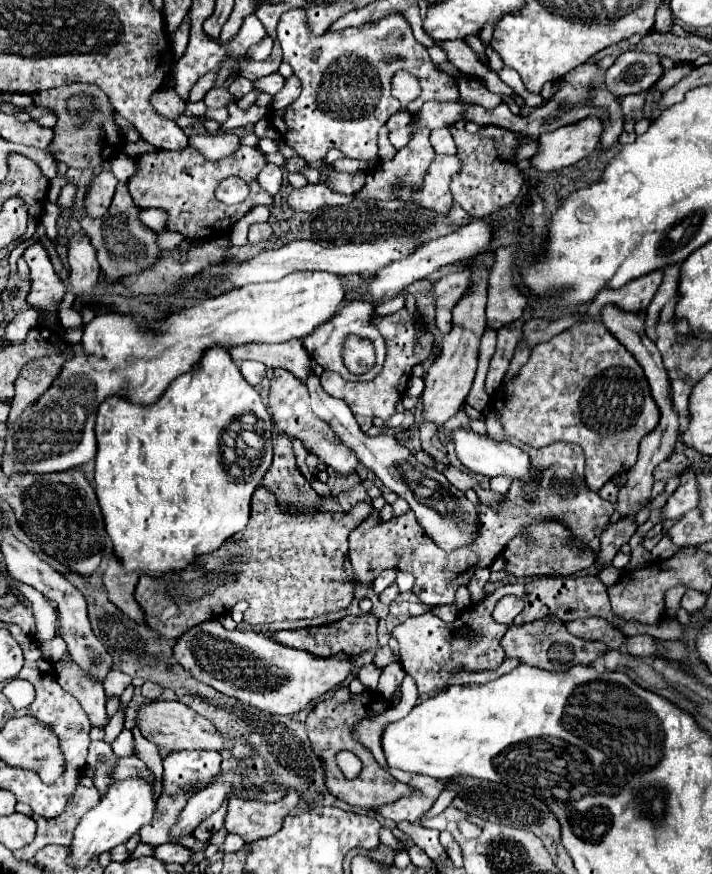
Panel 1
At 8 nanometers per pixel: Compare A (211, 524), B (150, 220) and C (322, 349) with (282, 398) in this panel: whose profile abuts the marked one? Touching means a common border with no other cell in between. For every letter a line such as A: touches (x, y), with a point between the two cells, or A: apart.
A: touches (273, 424)
B: apart
C: apart

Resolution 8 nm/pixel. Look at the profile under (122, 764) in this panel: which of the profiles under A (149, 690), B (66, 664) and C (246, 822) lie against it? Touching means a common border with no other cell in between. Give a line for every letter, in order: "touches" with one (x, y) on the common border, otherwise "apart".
A: apart
B: apart
C: apart

